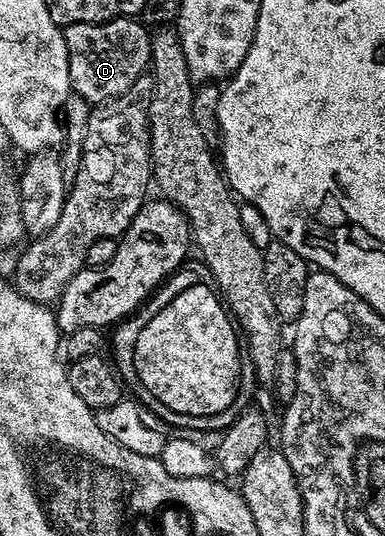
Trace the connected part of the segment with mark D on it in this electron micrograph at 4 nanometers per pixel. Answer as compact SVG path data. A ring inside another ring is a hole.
M118 16L102 24L68 24L63 28L63 37L69 58L72 93L89 100L92 105L125 94L135 79L148 71L152 33L148 25L138 19Z

